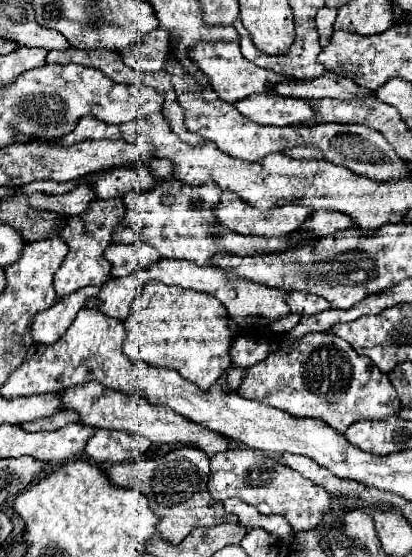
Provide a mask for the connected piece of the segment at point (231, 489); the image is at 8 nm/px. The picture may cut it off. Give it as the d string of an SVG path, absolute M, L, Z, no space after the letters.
M239 447L211 457L211 475L207 489L215 501L237 497L253 505L263 515L283 515L295 533L315 529L329 511L331 503L331 497L323 487L317 487L313 481L295 473L291 467L281 465L279 461L275 461L275 457L253 449L241 449L239 463Z

